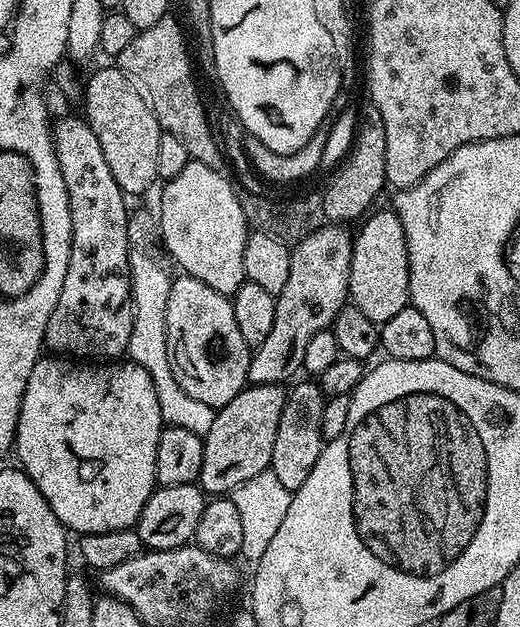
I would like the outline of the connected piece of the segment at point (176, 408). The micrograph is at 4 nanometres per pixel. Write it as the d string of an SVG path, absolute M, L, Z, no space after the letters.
M134 214L129 221L129 276L133 281L133 328L129 342L128 358L147 369L159 397L161 418L170 427L191 429L196 435L204 437L215 421L217 411L211 405L203 404L191 397L180 387L173 371L167 337L167 303L173 279L169 271L149 250L155 243L153 223L145 215Z

